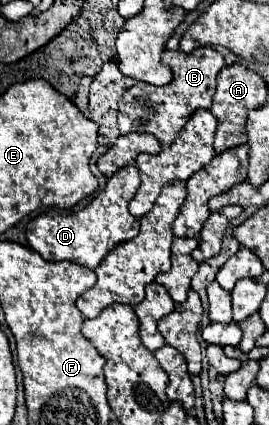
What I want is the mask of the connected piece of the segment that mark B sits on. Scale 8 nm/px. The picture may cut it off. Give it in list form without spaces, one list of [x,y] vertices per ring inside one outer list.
[[[198,47],[190,55],[166,49],[162,53],[162,63],[172,69],[172,83],[156,89],[154,85],[136,81],[132,87],[128,87],[118,101],[118,127],[120,133],[152,133],[162,145],[170,145],[180,131],[178,127],[184,127],[182,123],[186,123],[196,109],[210,109],[216,91],[216,77],[224,67],[224,57],[212,47]]]

